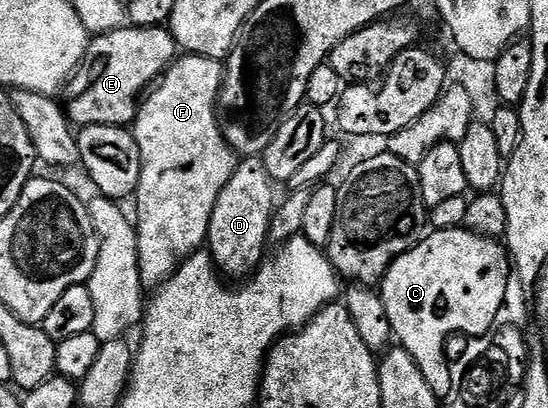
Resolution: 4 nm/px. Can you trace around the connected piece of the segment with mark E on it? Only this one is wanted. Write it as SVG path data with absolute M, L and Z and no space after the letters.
M125 27L93 36L88 43L86 60L70 82L70 89L76 92L76 98L66 105L69 121L76 127L131 126L136 120L138 102L142 94L177 56L177 43L171 32L164 27Z

